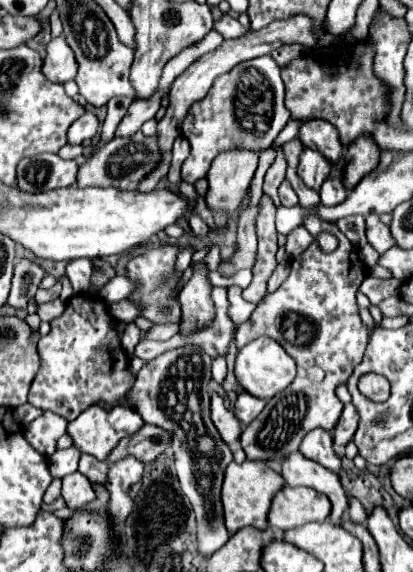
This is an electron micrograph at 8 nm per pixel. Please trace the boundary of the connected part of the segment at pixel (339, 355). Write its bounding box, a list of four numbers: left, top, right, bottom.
[236,216,370,462]

